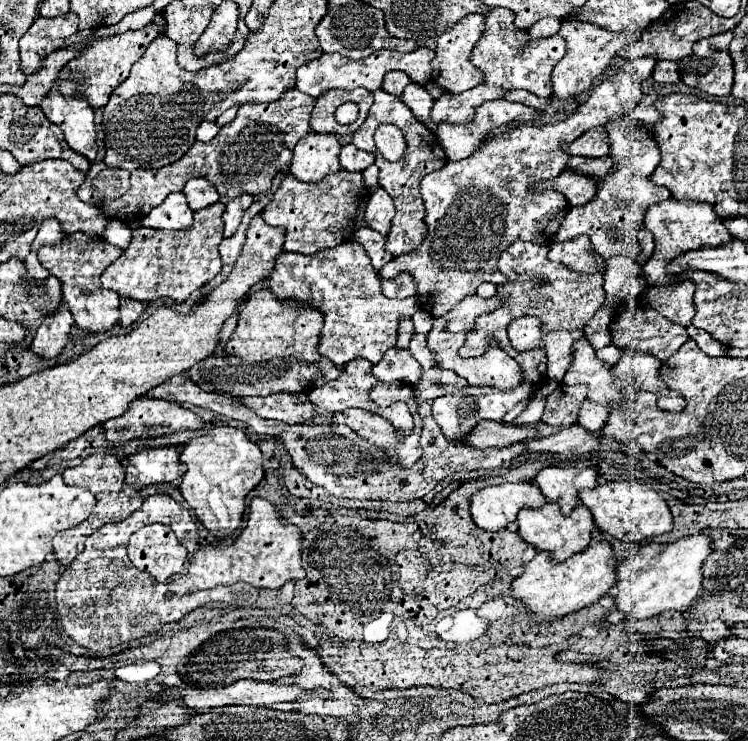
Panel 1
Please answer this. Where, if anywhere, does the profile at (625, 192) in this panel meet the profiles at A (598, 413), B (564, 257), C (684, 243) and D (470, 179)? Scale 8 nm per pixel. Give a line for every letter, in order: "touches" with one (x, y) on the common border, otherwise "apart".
A: apart
B: touches (588, 241)
C: touches (650, 206)
D: touches (620, 116)

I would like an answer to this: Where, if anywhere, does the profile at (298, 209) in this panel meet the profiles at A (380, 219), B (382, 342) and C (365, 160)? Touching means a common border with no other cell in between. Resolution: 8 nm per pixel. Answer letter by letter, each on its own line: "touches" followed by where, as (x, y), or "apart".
A: touches (364, 209)
B: touches (318, 250)
C: touches (351, 170)

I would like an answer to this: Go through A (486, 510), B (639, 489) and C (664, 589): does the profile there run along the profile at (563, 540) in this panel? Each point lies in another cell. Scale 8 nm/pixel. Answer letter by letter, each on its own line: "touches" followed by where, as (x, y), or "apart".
A: touches (530, 507)
B: touches (589, 510)
C: apart

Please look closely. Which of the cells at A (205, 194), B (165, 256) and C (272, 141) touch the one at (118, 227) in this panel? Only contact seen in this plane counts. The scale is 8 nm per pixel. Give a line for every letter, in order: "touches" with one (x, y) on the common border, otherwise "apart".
A: apart
B: touches (130, 241)
C: touches (118, 219)

